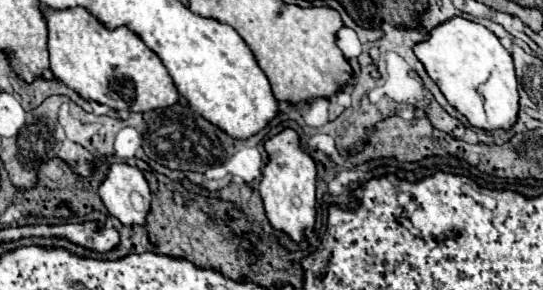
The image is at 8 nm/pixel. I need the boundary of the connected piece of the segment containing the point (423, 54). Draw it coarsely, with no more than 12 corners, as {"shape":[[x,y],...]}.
{"shape":[[454,17],[414,49],[472,127],[508,131],[520,111],[510,53]]}

